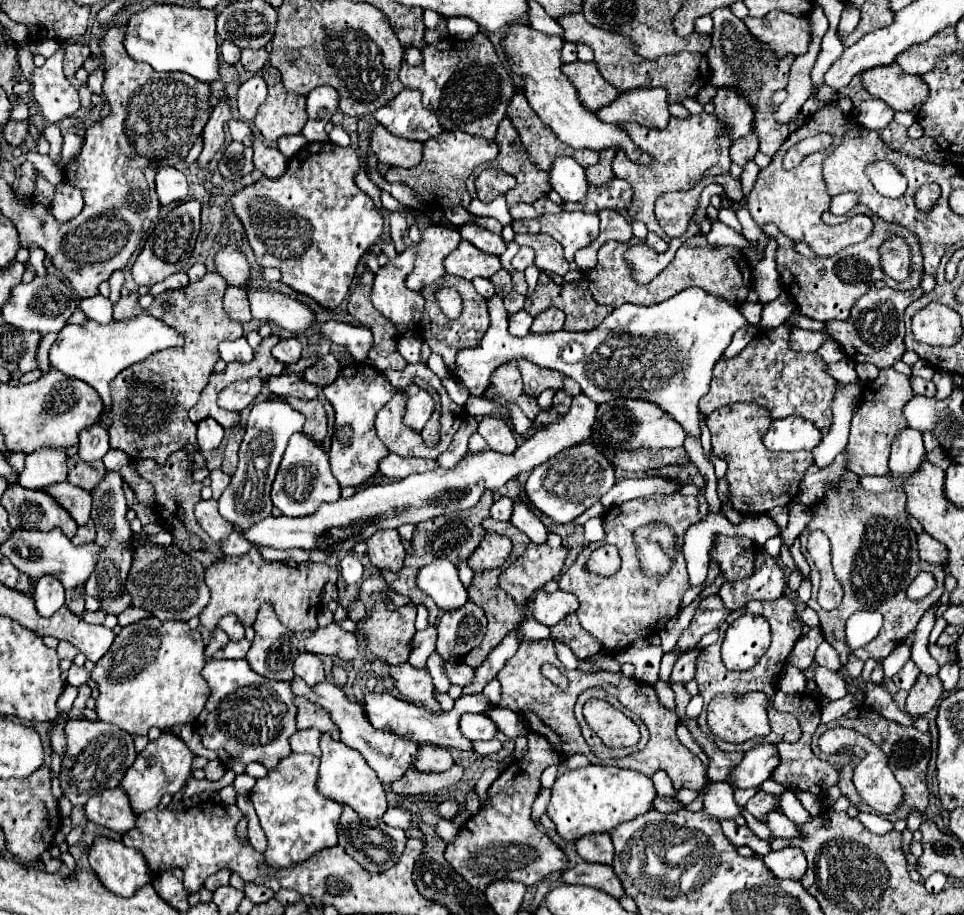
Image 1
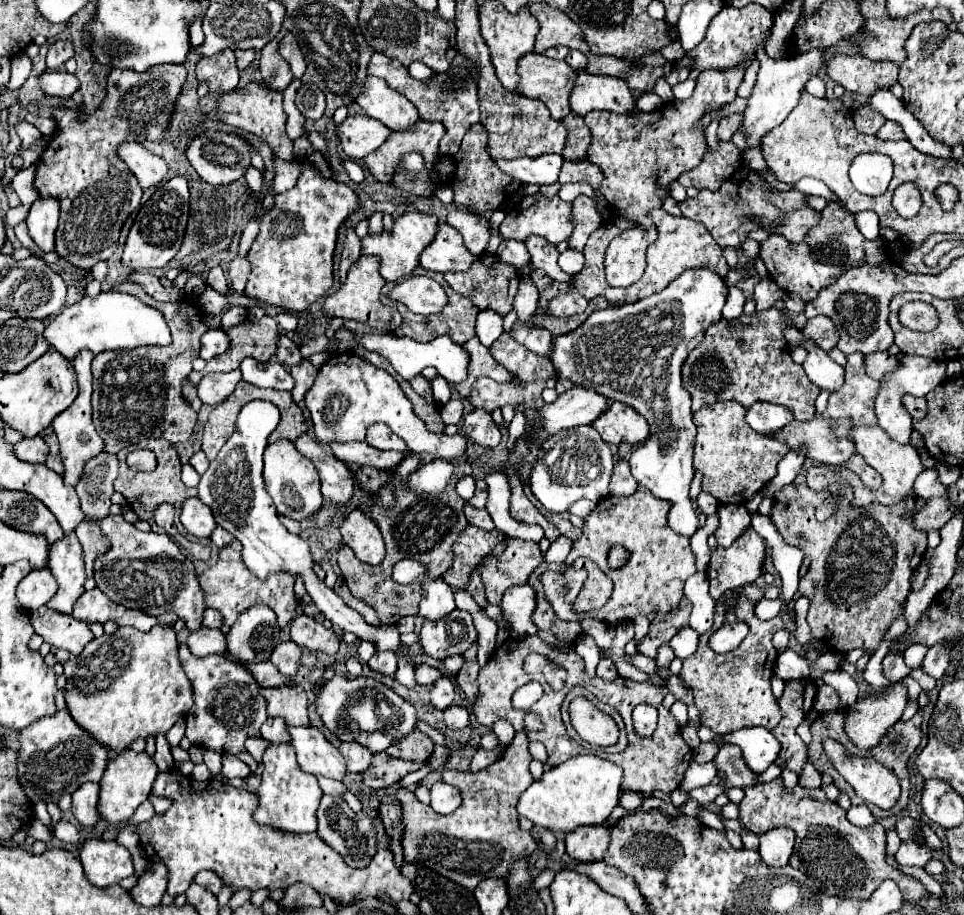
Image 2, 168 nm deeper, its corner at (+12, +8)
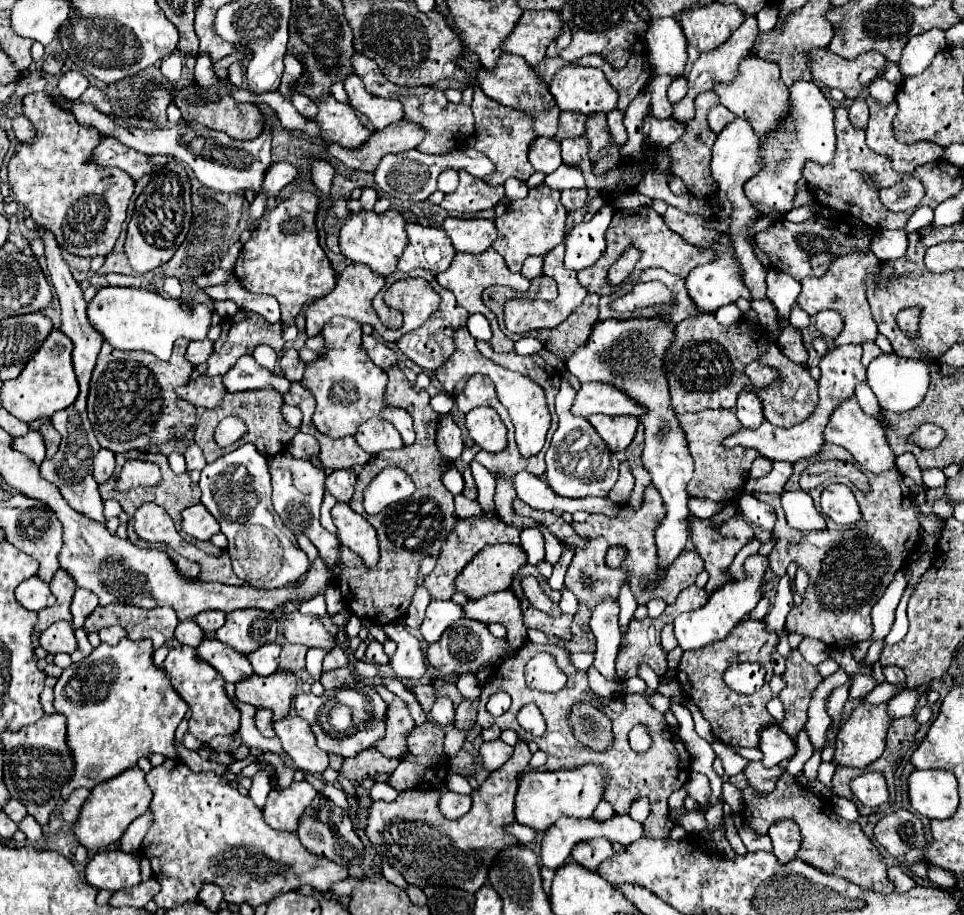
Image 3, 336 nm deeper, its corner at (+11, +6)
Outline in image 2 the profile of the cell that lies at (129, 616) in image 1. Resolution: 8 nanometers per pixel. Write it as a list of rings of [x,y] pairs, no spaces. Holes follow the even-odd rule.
[[[98,587],[80,595],[80,599],[74,605],[72,615],[76,619],[88,621],[88,623],[94,623],[94,621],[100,621],[100,623],[114,621],[116,625],[132,625],[132,627],[136,627],[140,631],[148,631],[156,623],[174,625],[176,619],[178,619],[176,613],[164,613],[160,617],[150,617],[146,613],[126,609],[124,605],[114,603],[112,599],[108,599]]]

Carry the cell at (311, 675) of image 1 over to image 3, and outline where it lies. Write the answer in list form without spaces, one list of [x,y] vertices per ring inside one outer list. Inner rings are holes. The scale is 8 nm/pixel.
[[[267,643],[263,647],[259,647],[257,651],[249,653],[247,659],[253,667],[253,671],[261,677],[265,675],[271,675],[273,671],[279,669],[279,653],[281,653],[281,647],[277,643]]]

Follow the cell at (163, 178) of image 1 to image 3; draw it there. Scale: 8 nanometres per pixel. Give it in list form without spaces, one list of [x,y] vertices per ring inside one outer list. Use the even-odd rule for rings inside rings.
[[[101,137],[99,145],[93,149],[93,163],[101,167],[119,167],[127,171],[133,179],[141,179],[143,175],[151,175],[155,171],[155,165],[151,163],[149,155],[137,153],[117,143],[117,139],[109,137]]]

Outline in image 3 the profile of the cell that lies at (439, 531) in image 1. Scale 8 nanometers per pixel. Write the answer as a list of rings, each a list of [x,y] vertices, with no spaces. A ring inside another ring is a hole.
[[[391,367],[387,371],[387,375],[389,375],[389,383],[385,387],[385,401],[391,407],[401,407],[401,409],[409,411],[409,415],[413,417],[417,439],[411,447],[403,447],[397,451],[381,451],[381,453],[373,455],[369,459],[369,463],[363,465],[359,479],[357,479],[355,495],[349,501],[349,507],[355,513],[363,515],[375,527],[377,537],[379,537],[379,555],[381,557],[375,567],[367,567],[361,561],[361,557],[357,557],[355,553],[341,551],[339,553],[341,575],[335,581],[335,585],[339,587],[343,599],[347,601],[347,607],[353,611],[353,615],[357,615],[359,619],[363,619],[363,617],[371,619],[379,625],[387,625],[397,619],[405,619],[407,607],[409,607],[413,591],[417,587],[415,577],[417,577],[419,561],[427,555],[437,557],[437,551],[441,549],[445,535],[449,535],[449,531],[453,529],[453,523],[457,521],[455,509],[453,509],[453,495],[441,483],[441,473],[447,471],[449,467],[453,467],[453,463],[447,461],[445,457],[441,457],[441,453],[437,451],[435,433],[437,433],[439,415],[429,407],[429,393],[413,389],[409,385],[407,377],[397,367]],[[389,465],[405,469],[413,477],[417,491],[403,503],[393,503],[393,505],[387,505],[377,515],[367,515],[363,509],[363,491],[373,481],[373,477],[379,475],[379,471]]]

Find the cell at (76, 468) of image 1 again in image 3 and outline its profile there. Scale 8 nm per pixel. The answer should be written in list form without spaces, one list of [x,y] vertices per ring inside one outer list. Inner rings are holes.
[[[51,421],[43,423],[39,431],[41,431],[41,435],[45,437],[45,445],[47,445],[47,457],[53,457],[53,455],[57,453],[57,449],[59,449],[61,435],[57,433],[57,429],[53,427],[53,423],[51,423]]]

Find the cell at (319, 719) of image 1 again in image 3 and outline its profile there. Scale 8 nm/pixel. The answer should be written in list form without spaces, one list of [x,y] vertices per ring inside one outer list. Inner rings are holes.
[[[275,671],[269,677],[251,675],[249,679],[241,679],[235,685],[235,695],[243,703],[269,709],[273,713],[273,721],[277,721],[289,713],[297,687],[297,677],[293,673]]]

